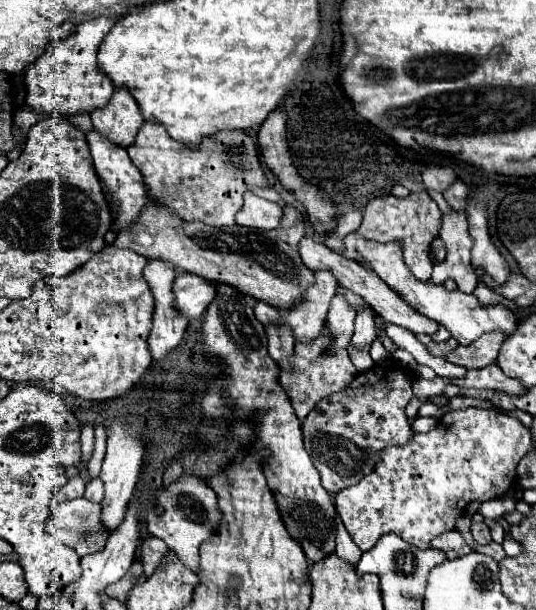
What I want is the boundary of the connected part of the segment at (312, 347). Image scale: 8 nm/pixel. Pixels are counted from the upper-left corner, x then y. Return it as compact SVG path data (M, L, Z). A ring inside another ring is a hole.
M325 322L325 330L321 330L321 338L317 342L295 342L295 354L303 356L307 360L319 358L319 354L325 350L325 342L329 342L329 324Z

